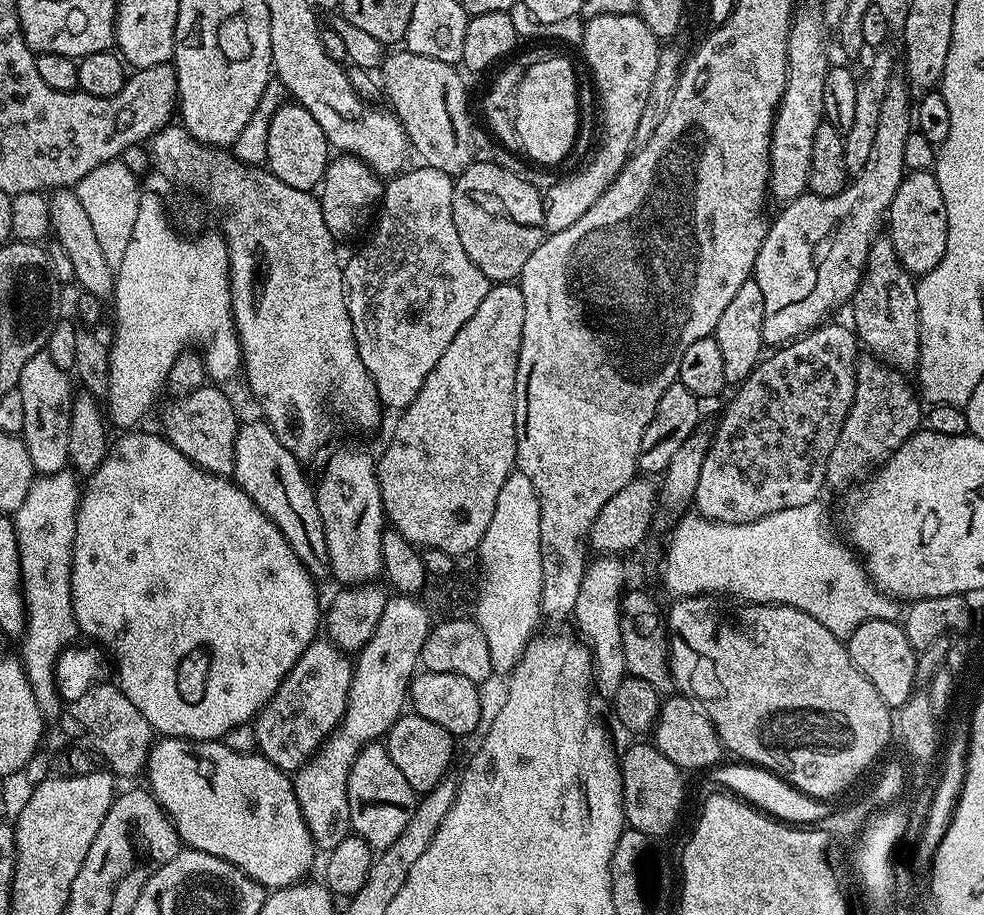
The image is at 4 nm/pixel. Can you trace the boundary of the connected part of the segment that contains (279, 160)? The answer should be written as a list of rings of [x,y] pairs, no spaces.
[[[285,102],[280,109],[270,118],[270,130],[266,138],[266,161],[267,171],[274,173],[286,186],[294,186],[294,190],[312,192],[319,189],[324,182],[324,175],[330,163],[330,145],[326,134],[322,134],[322,126],[314,122],[314,114],[306,110],[301,104],[295,102]]]

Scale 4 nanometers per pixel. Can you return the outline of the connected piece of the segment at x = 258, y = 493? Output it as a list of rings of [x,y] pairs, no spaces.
[[[267,422],[241,423],[237,427],[232,471],[235,484],[254,501],[262,514],[266,514],[266,518],[270,518],[270,522],[274,522],[310,575],[314,578],[327,577],[330,569],[322,518],[318,514],[313,485],[310,480],[308,484],[300,464],[295,454],[280,445]]]

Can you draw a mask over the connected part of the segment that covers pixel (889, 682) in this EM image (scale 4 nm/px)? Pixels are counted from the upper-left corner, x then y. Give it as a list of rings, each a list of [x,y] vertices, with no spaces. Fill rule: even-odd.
[[[867,620],[852,636],[847,637],[848,657],[864,677],[878,690],[889,709],[902,706],[917,687],[915,676],[917,649],[910,646],[903,627],[895,620]]]

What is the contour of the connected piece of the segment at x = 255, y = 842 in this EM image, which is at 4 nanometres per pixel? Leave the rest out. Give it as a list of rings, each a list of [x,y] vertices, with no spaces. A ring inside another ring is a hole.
[[[177,736],[157,739],[148,750],[147,791],[164,807],[180,836],[181,845],[230,862],[257,880],[265,890],[301,883],[312,868],[318,849],[312,843],[298,806],[293,777],[256,752],[235,752],[220,740],[183,740]]]

